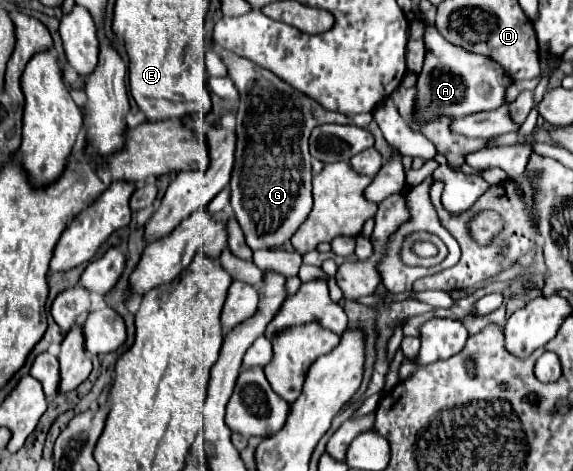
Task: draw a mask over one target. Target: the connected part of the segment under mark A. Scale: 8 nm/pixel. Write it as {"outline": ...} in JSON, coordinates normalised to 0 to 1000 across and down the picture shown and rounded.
{"outline":[[[747,36],[719,45],[740,57],[743,96],[740,138],[726,172],[729,210],[723,210],[723,227],[729,227],[733,240],[729,253],[712,257],[723,278],[733,278],[729,261],[736,261],[736,253],[764,253],[764,244],[785,244],[789,253],[799,253],[838,236],[859,236],[883,219],[883,185],[894,180],[897,168],[883,159],[883,146],[876,146],[876,138],[848,125],[845,117],[827,117],[820,108],[806,108],[806,100],[792,100],[789,91],[782,91],[782,83],[771,83],[768,66],[757,57],[757,45],[750,45]]]}

